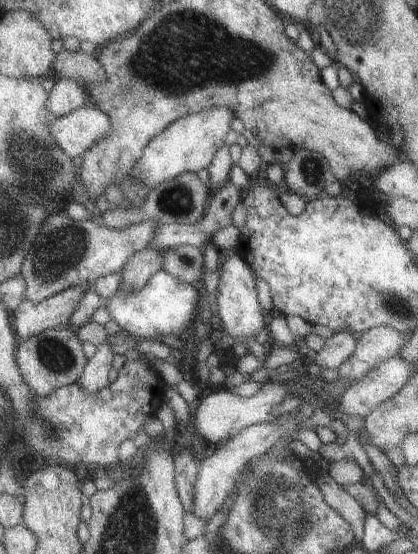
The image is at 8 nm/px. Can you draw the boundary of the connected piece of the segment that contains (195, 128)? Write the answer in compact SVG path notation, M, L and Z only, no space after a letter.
M223 106L205 108L200 112L183 116L149 142L134 165L131 177L153 189L164 181L179 177L182 173L208 168L217 152L225 145L225 139L231 131L231 123L235 117L234 111Z

